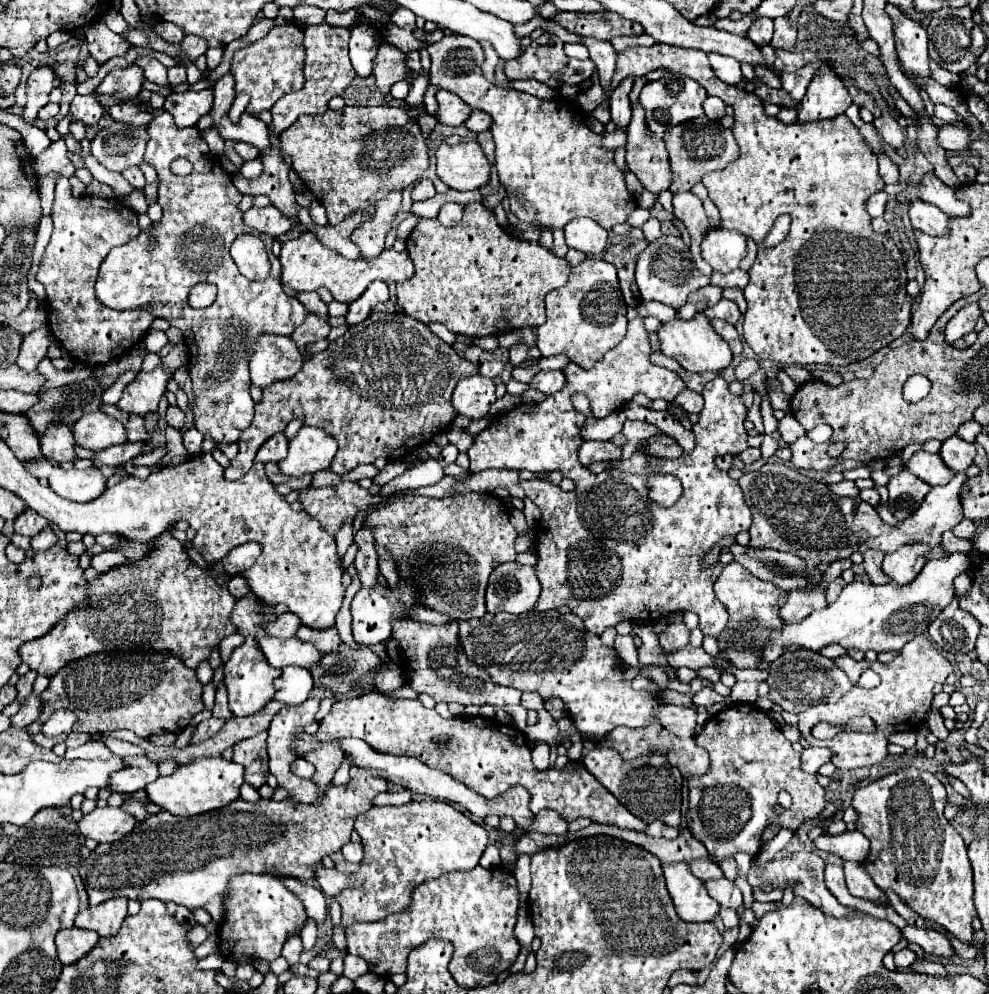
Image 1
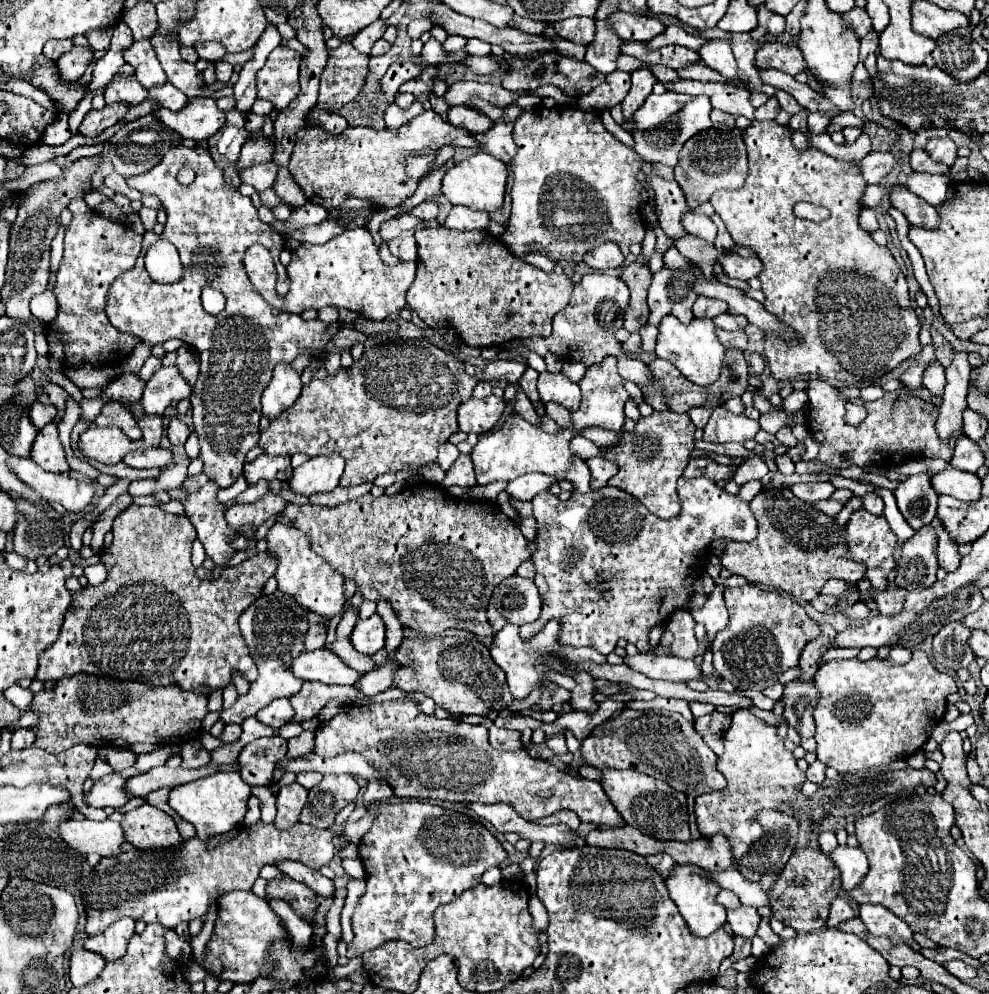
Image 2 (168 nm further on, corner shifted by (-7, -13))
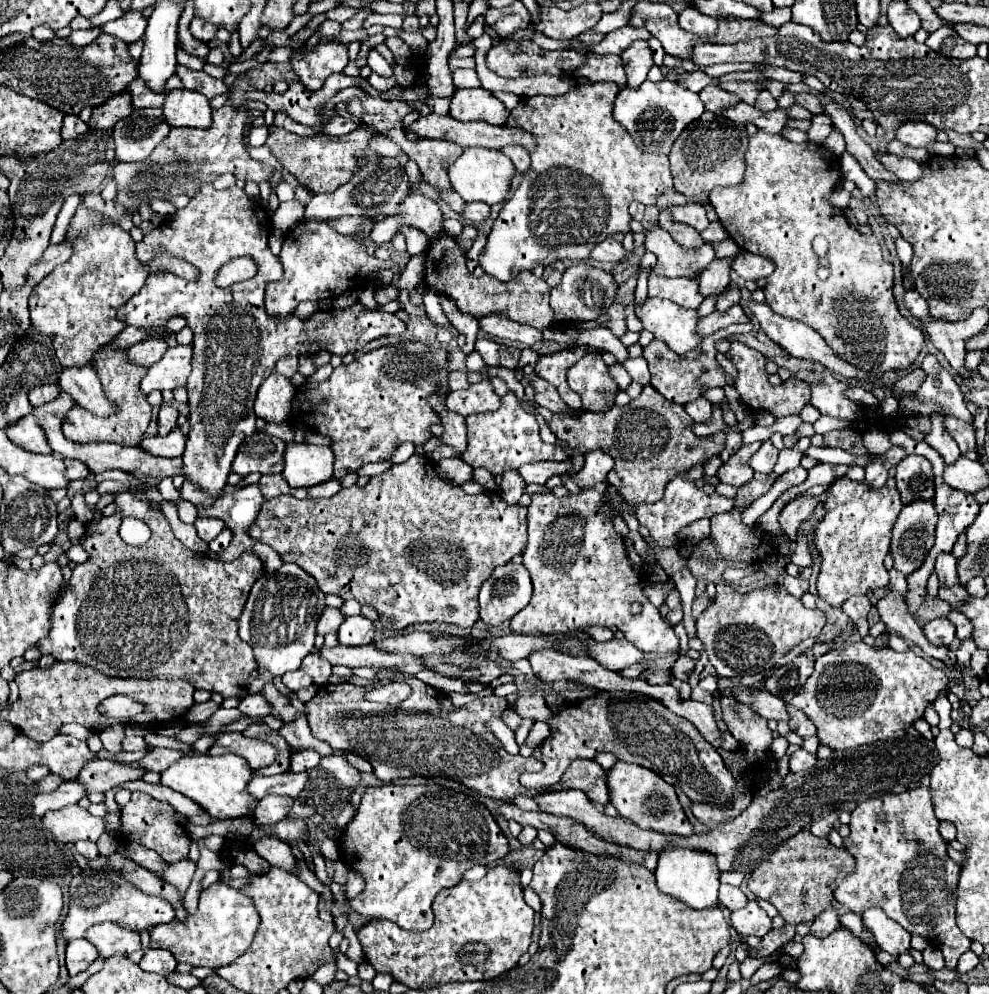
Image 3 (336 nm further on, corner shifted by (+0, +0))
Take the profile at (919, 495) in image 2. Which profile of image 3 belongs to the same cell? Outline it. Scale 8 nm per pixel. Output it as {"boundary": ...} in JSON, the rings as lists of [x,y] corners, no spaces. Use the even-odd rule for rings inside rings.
{"boundary":[[[908,455],[896,465],[896,489],[904,505],[914,499],[930,501],[934,497],[932,465],[926,457]]]}

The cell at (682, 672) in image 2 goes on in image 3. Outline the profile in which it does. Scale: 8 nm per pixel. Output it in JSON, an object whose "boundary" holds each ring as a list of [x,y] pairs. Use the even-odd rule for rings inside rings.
{"boundary":[[[612,639],[608,643],[590,641],[586,647],[590,647],[590,651],[594,651],[594,659],[610,671],[620,671],[628,665],[646,661],[646,653],[634,647],[628,639]]]}

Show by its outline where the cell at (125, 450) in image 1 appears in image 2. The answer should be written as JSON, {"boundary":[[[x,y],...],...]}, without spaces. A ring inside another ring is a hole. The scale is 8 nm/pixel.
{"boundary":[[[147,448],[147,450],[137,450],[131,452],[123,458],[123,462],[131,468],[167,468],[173,464],[173,452],[165,448]]]}

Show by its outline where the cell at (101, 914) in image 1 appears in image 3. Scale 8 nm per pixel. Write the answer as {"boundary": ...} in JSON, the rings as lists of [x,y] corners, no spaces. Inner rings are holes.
{"boundary":[[[98,923],[86,931],[86,939],[98,949],[100,957],[114,953],[132,953],[140,949],[140,935],[118,923]]]}

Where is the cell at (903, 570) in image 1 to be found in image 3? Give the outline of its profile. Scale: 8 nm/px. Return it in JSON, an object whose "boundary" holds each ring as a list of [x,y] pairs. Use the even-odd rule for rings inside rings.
{"boundary":[[[918,501],[906,505],[892,529],[892,547],[894,569],[904,577],[912,575],[926,559],[934,545],[936,529],[936,509],[932,501]]]}

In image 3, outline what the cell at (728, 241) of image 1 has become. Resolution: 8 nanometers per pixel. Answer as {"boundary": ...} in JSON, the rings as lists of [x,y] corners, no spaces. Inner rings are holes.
{"boundary":[[[740,251],[740,255],[734,257],[732,261],[732,269],[742,277],[742,279],[760,279],[760,277],[768,277],[774,271],[774,263],[770,263],[766,257],[762,255],[754,255],[750,251]]]}

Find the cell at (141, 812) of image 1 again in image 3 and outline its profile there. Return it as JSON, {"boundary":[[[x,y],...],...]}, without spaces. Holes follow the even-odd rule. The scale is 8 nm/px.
{"boundary":[[[132,793],[132,799],[122,807],[122,835],[120,839],[126,843],[128,839],[138,841],[140,845],[154,849],[162,855],[162,859],[166,863],[176,863],[188,857],[188,845],[190,845],[190,837],[186,833],[184,827],[180,827],[178,823],[172,821],[174,809],[168,803],[162,803],[146,793]]]}

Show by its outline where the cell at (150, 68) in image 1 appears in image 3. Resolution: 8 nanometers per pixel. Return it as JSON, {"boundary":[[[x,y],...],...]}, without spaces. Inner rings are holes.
{"boundary":[[[136,11],[136,13],[124,13],[120,19],[106,23],[102,27],[102,33],[110,33],[130,45],[144,35],[144,29],[146,29],[146,19],[142,17],[142,13]]]}

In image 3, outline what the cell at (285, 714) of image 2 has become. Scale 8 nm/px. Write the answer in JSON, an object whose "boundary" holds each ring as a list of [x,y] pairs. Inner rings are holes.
{"boundary":[[[258,693],[258,695],[248,695],[246,699],[240,701],[238,709],[240,709],[244,715],[248,715],[248,717],[266,717],[266,715],[270,715],[270,711],[272,711],[268,699],[266,699],[262,693]]]}

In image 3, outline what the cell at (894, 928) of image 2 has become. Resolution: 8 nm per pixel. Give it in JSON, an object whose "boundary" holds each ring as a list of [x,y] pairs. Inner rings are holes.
{"boundary":[[[870,907],[862,911],[864,927],[874,935],[876,945],[892,955],[902,955],[910,947],[910,933],[900,925],[894,923],[886,913],[878,907]]]}

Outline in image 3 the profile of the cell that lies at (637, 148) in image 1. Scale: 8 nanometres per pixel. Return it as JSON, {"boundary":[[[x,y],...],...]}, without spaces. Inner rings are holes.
{"boundary":[[[668,207],[660,209],[658,225],[660,225],[662,229],[666,229],[666,231],[672,235],[672,239],[674,239],[676,243],[680,243],[682,247],[696,249],[696,247],[700,247],[700,245],[704,243],[702,237],[700,237],[700,233],[698,233],[694,227],[690,227],[690,225],[686,225],[686,223],[678,223],[678,221],[674,221],[674,219],[672,219],[672,213],[670,213]]]}

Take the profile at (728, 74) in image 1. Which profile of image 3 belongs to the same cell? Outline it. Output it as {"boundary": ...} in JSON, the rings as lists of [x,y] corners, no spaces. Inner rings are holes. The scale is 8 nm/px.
{"boundary":[[[686,7],[680,15],[678,15],[680,27],[688,33],[694,33],[698,37],[714,37],[718,31],[718,21],[710,19],[708,15],[702,15],[700,11],[696,11],[694,7]]]}

